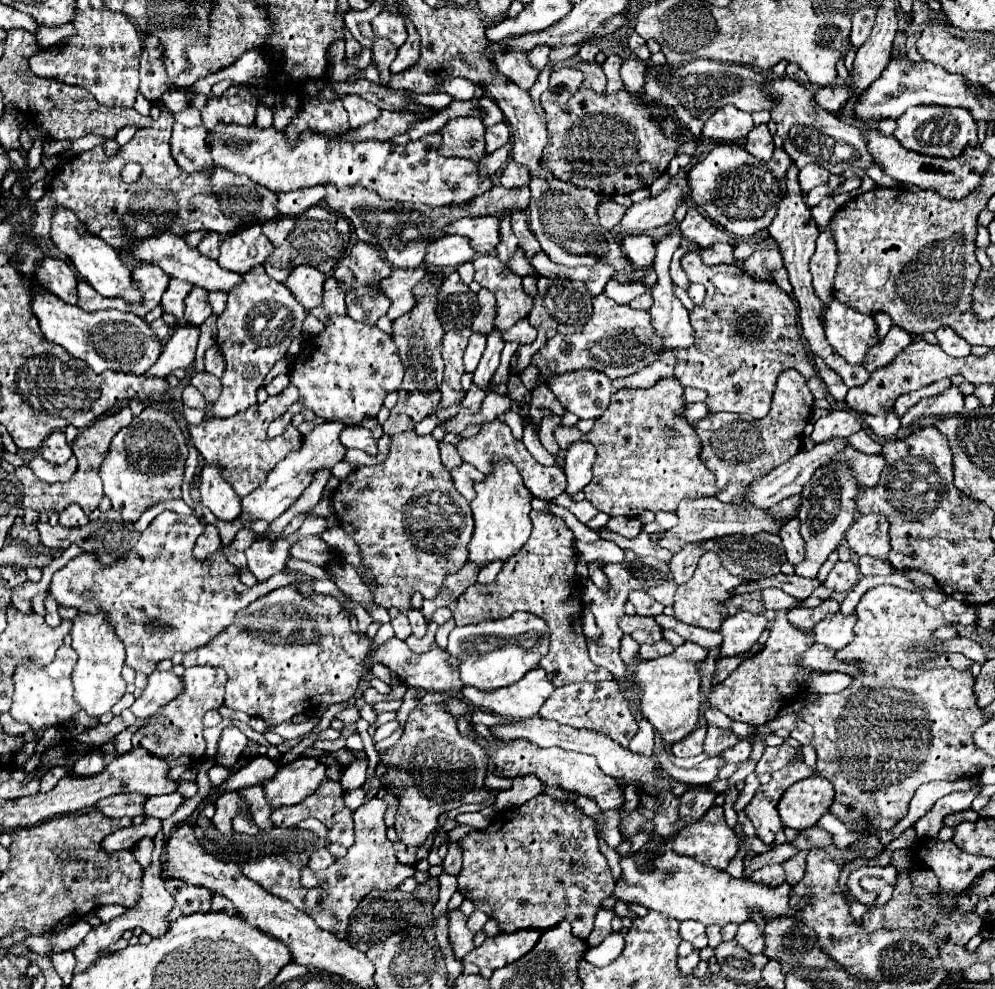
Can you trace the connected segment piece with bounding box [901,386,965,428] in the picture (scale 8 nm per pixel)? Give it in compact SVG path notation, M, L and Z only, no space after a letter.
M949 386L947 390L943 390L939 396L931 396L931 398L923 398L919 404L911 406L903 418L901 418L901 426L907 428L911 426L911 422L915 422L917 418L923 416L957 416L963 410L965 404L965 396L957 386Z

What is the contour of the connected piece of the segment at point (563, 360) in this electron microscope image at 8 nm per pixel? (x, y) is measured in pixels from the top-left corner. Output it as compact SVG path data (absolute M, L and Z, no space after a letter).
M599 294L593 298L593 316L583 330L579 334L557 334L553 340L547 340L545 346L533 354L531 362L539 368L543 382L575 370L597 370L605 372L609 378L621 378L635 374L657 360L661 350L661 338L653 332L649 312L619 306L605 294Z

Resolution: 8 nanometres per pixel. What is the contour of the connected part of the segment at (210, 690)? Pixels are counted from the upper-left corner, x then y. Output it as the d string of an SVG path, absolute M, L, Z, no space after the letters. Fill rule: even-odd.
M197 666L197 668L185 668L183 672L183 684L185 690L179 694L173 702L161 708L161 712L153 718L147 726L137 730L133 736L133 746L143 746L151 754L163 758L171 768L173 766L191 766L199 762L205 754L205 740L203 740L203 714L209 710L215 710L223 704L225 684L227 676L223 668L213 666ZM171 734L171 738L169 738Z

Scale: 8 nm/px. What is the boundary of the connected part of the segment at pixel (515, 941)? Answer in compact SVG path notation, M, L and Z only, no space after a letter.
M521 930L521 932L503 932L493 938L485 938L485 942L479 948L473 948L469 956L465 956L465 962L473 962L479 968L503 968L521 956L525 956L541 938L541 932L537 930Z

